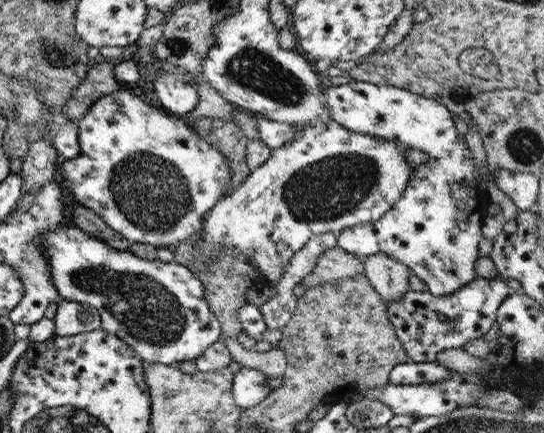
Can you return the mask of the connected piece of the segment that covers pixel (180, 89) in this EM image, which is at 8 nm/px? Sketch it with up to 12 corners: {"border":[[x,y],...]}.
{"border":[[161,73],[152,85],[162,109],[185,119],[198,102],[181,75]]}

